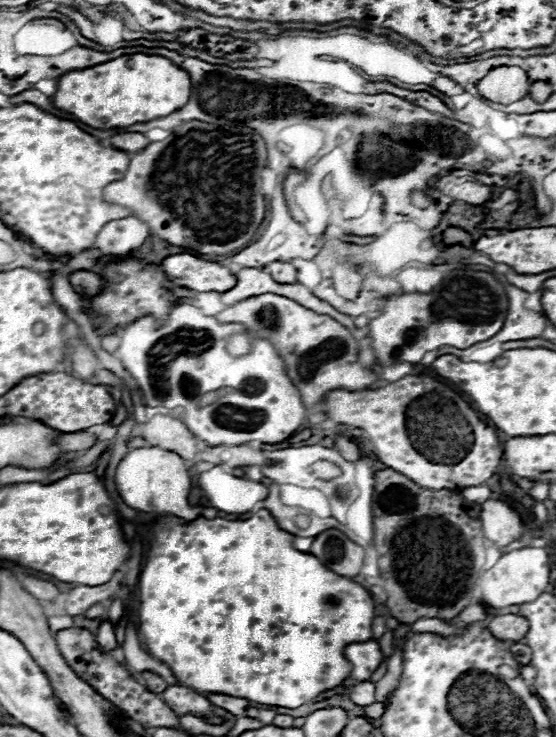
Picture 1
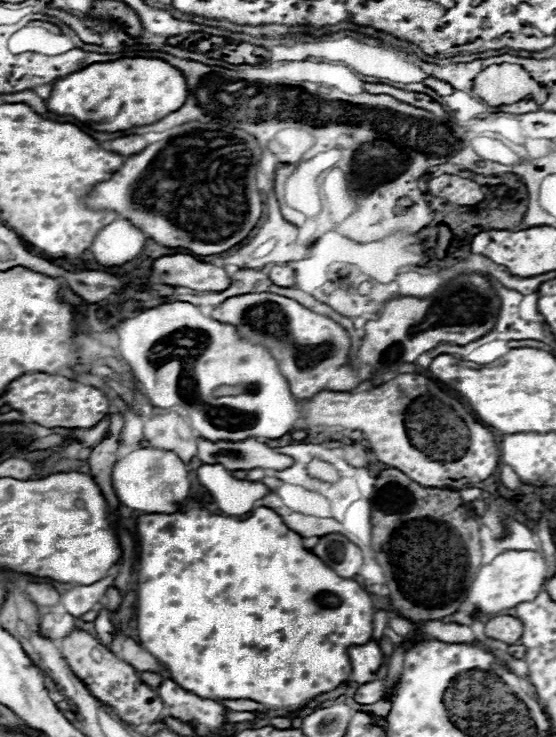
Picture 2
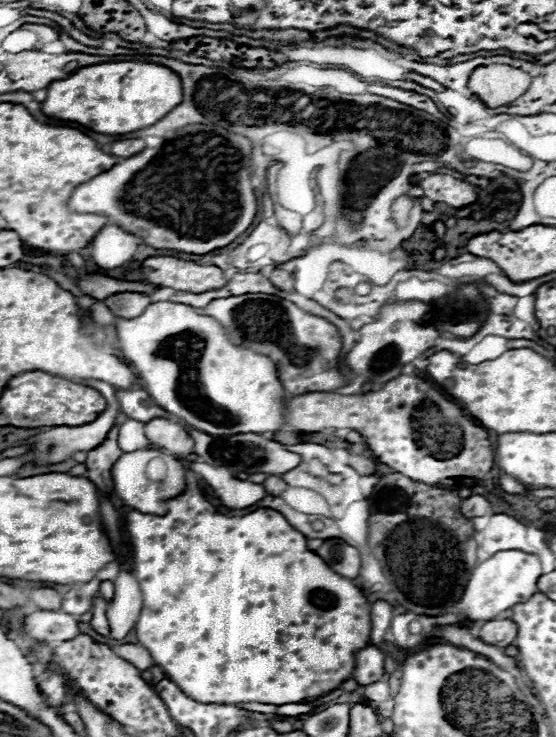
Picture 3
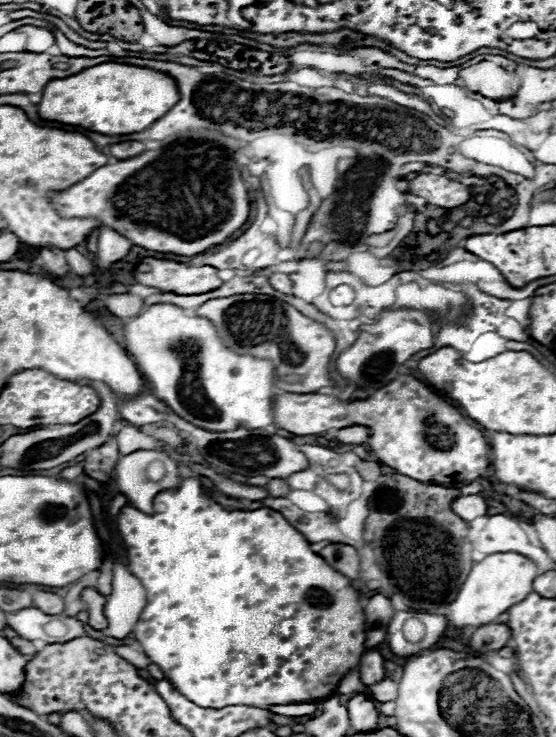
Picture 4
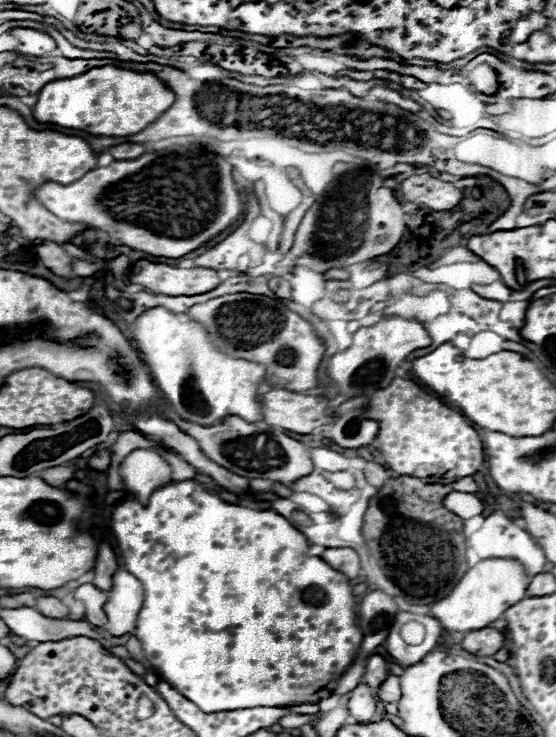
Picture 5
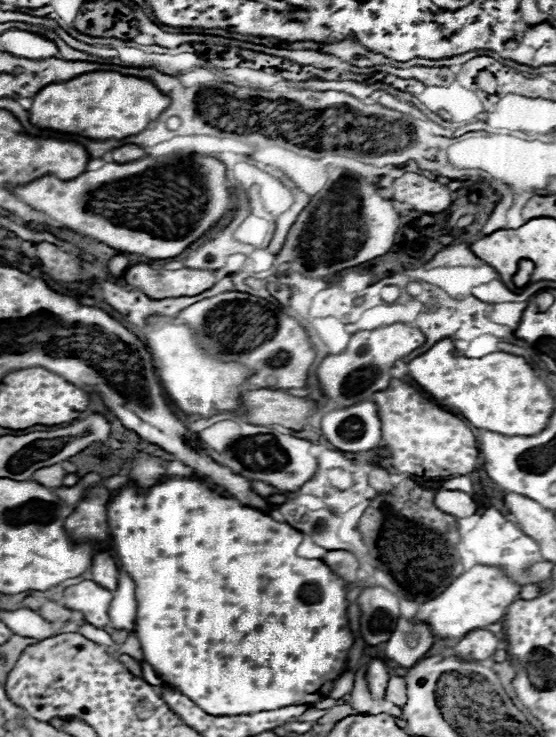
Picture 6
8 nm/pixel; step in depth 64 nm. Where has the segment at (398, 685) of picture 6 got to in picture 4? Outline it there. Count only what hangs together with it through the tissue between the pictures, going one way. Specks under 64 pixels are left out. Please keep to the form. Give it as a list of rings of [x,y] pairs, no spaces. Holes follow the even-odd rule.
[[[386,678],[386,680],[378,682],[378,684],[374,684],[370,688],[370,694],[378,702],[390,702],[390,700],[394,700],[398,696],[398,684],[392,678]]]

